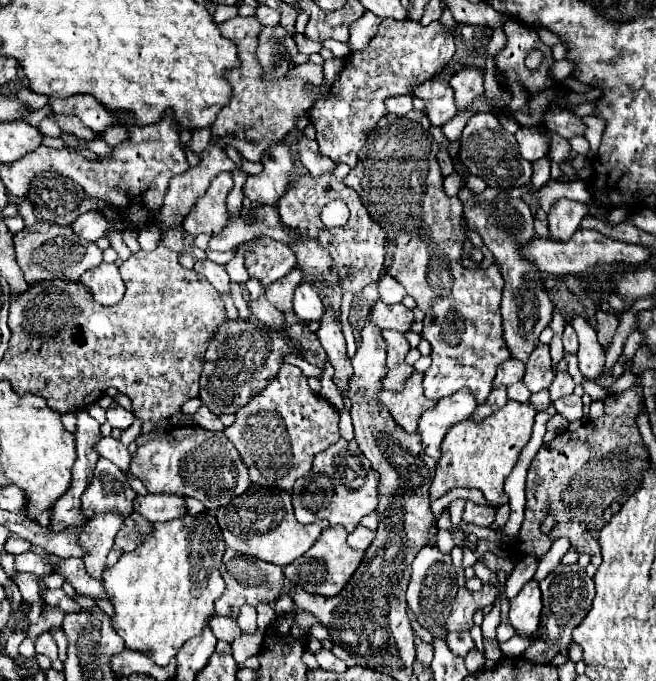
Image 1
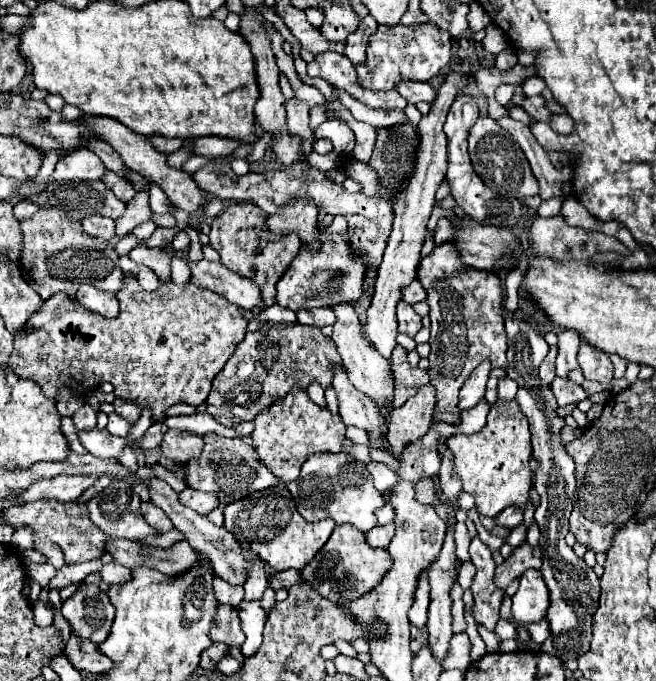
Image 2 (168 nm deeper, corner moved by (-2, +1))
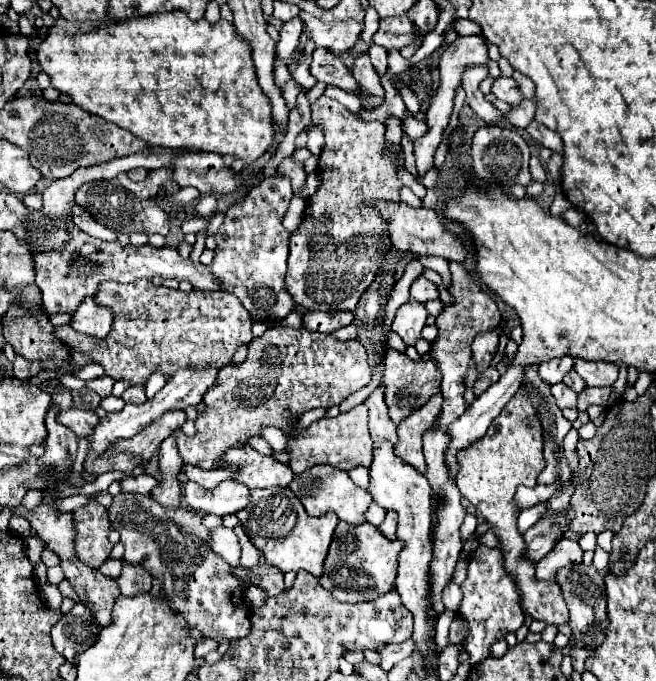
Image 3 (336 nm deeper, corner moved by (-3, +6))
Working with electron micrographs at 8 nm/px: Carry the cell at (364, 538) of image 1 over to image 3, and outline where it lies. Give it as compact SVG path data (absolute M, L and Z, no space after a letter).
M393 510L387 512L387 516L385 516L383 524L379 526L379 530L381 530L381 534L385 534L385 538L397 538L395 536L395 530L397 530L397 514L393 514Z

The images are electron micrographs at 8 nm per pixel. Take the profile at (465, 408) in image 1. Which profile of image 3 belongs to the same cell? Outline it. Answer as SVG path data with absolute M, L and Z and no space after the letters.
M493 328L489 332L481 332L477 334L477 338L473 340L473 360L477 364L477 370L479 372L485 372L489 368L489 362L491 358L495 356L497 352L497 344L499 344L499 328Z

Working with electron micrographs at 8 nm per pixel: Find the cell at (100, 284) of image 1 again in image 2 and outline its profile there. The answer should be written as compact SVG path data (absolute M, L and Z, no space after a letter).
M82 283L76 293L76 299L80 301L80 305L84 305L90 311L96 311L104 317L118 315L118 299L112 291L100 291L100 289L92 287L90 283Z

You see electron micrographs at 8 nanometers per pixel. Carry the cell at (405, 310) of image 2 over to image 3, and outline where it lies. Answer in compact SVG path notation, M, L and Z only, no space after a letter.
M409 298L399 310L391 324L391 330L397 332L405 344L413 346L421 338L421 330L427 320L427 310L423 304L419 304L415 298Z

